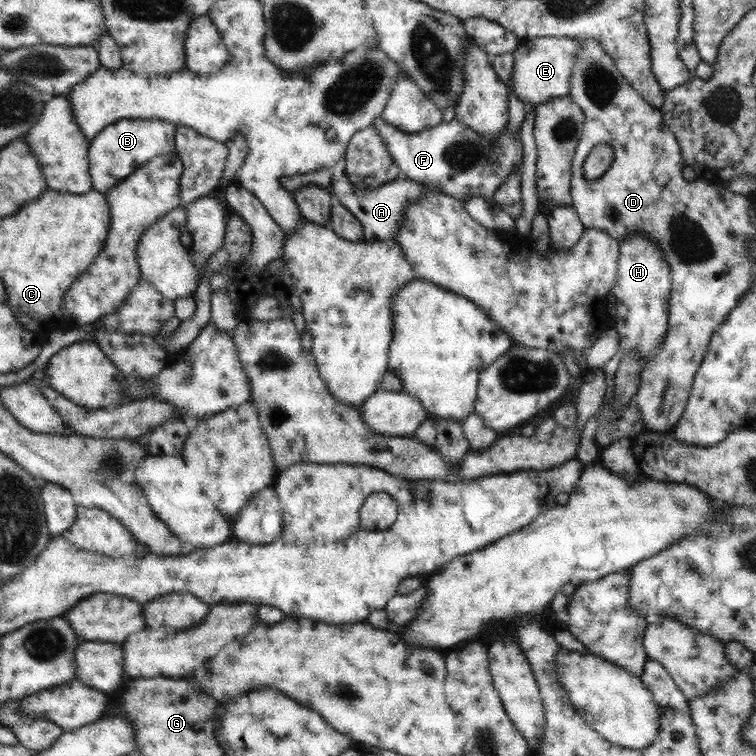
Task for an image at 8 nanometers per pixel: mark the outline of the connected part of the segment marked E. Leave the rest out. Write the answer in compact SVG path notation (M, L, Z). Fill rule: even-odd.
M536 37L524 40L514 52L514 68L510 95L514 95L524 104L534 107L554 97L563 97L569 94L572 69L579 54L581 42L570 37Z

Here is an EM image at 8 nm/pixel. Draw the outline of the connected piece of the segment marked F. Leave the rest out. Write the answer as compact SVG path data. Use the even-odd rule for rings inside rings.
M382 116L375 118L375 121L371 125L380 133L380 136L383 138L383 141L387 146L388 152L391 154L391 157L396 163L396 166L398 166L400 170L401 176L412 179L413 181L418 181L419 183L426 183L427 185L431 184L432 188L434 188L436 192L442 192L445 195L450 195L451 197L454 197L455 199L458 199L460 201L463 201L464 199L470 197L482 197L489 202L493 202L494 193L496 192L496 190L498 190L499 186L506 180L510 172L514 170L515 166L520 166L519 173L521 174L521 164L523 161L523 146L519 137L519 132L521 131L521 129L518 130L517 133L513 133L512 136L514 137L511 137L509 135L509 132L507 131L507 126L505 126L505 129L497 136L496 141L494 142L492 141L492 139L487 138L487 136L482 136L481 134L478 134L475 130L468 128L465 124L458 122L455 118L452 119L450 122L442 121L436 126L421 130L419 133L414 134L402 132L401 130L398 130L395 126L389 125L382 118Z

